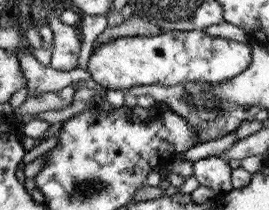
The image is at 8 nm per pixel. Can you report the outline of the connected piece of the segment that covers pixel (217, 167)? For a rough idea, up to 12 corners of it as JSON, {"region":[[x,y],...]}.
{"region":[[221,157],[192,162],[192,175],[213,193],[231,191],[231,168]]}

